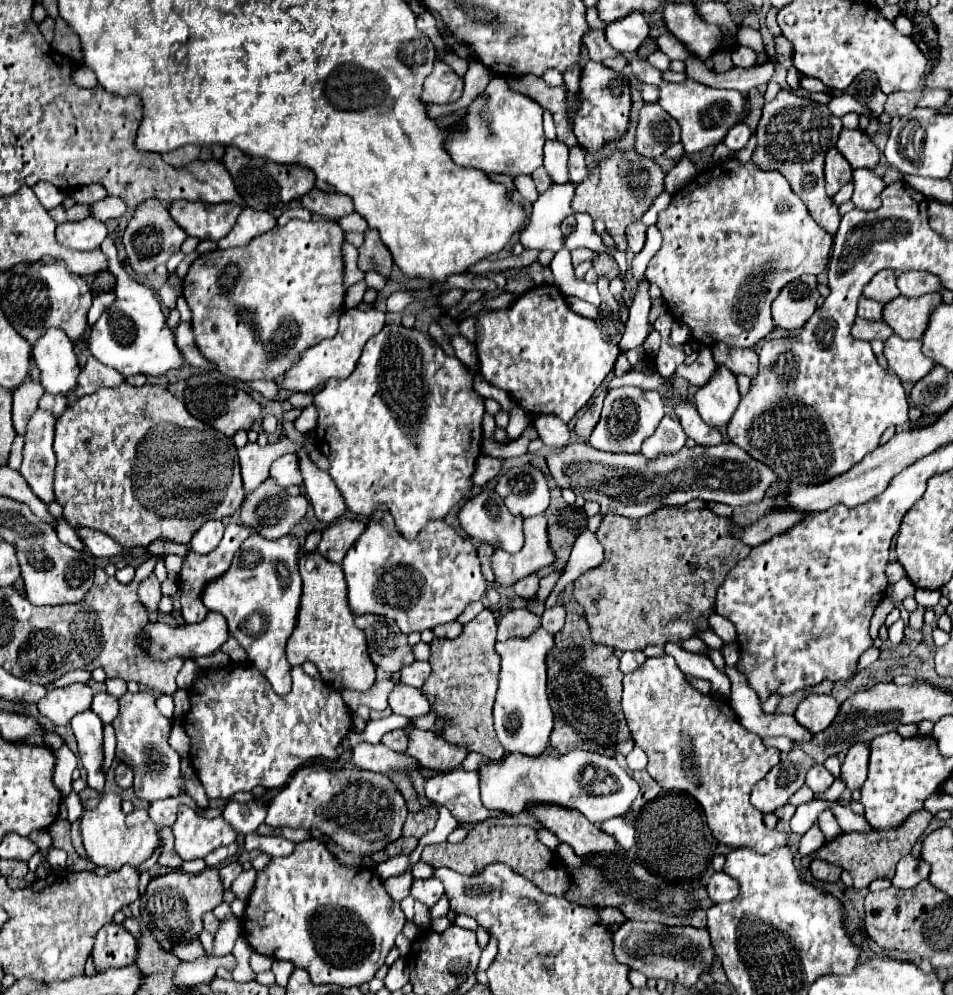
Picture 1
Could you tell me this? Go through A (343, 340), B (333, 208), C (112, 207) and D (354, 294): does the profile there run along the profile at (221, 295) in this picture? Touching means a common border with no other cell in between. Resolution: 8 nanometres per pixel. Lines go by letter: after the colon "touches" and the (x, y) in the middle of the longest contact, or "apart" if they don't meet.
A: touches (316, 342)
B: touches (325, 218)
C: apart
D: touches (344, 298)

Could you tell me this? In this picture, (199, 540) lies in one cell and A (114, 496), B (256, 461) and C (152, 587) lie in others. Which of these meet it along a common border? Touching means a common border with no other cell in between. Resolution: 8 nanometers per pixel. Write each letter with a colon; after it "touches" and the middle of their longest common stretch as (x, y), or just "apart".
A: touches (201, 526)
B: apart
C: apart

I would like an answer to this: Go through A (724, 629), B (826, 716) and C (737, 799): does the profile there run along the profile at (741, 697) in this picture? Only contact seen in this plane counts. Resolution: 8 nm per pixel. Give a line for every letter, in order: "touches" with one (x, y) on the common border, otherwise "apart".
A: apart
B: touches (801, 725)
C: touches (742, 724)

